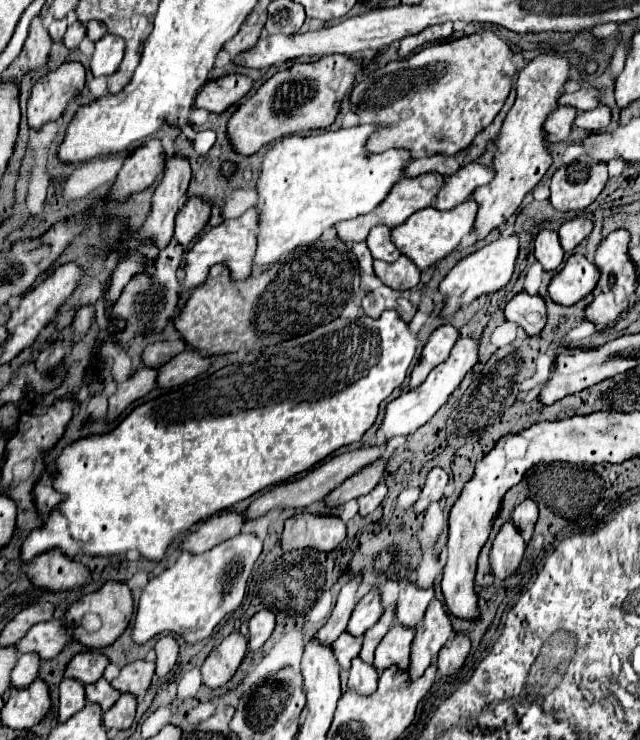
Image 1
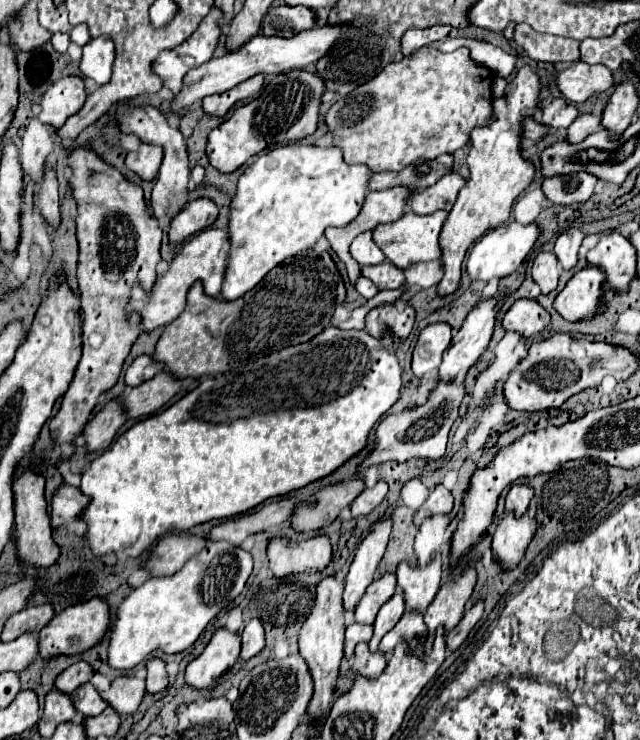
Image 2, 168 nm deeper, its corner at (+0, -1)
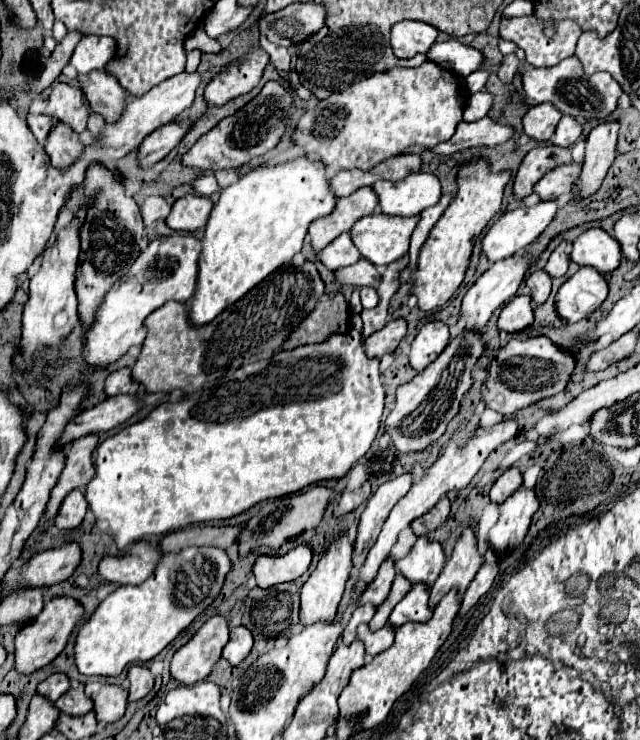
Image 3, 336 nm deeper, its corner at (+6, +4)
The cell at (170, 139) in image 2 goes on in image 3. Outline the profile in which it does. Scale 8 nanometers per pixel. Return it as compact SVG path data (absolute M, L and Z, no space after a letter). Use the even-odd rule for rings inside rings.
M104 68L98 72L90 72L86 76L78 76L80 88L88 98L90 108L100 114L106 122L116 122L130 98L128 92L118 84L114 76L110 76Z

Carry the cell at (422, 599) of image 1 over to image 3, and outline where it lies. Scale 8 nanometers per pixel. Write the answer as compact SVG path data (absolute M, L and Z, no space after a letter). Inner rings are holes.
M422 536L416 540L412 552L406 558L396 560L396 570L412 584L424 582L430 588L434 580L440 576L444 562L446 562L446 554L442 544Z

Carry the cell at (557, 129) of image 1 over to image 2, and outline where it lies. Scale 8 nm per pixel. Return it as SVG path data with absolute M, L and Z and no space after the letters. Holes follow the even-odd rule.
M532 117L524 119L524 139L532 141L532 143L538 143L538 141L544 139L544 135L546 135L548 131L550 131L550 129L548 129L546 125L540 125L540 121L536 121L536 119L532 119Z

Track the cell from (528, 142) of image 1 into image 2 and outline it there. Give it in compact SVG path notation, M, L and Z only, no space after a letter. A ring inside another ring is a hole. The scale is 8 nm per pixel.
M524 65L518 69L516 77L508 83L506 95L494 99L494 121L486 127L472 129L472 149L468 153L470 179L466 187L460 189L458 199L442 227L440 247L442 247L442 263L446 267L444 277L438 285L440 295L448 295L458 287L462 261L466 251L490 229L502 225L510 217L510 209L514 199L534 181L536 167L532 161L522 157L522 123L524 109L536 109L540 103L540 77L532 71L532 67Z

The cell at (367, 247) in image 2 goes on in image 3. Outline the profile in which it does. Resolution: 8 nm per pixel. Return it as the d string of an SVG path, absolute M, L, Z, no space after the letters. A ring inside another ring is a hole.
M344 232L340 234L336 240L332 240L324 250L320 250L316 254L316 258L328 268L328 270L338 270L342 266L350 266L356 264L356 260L360 258L360 252L356 250L356 246L350 240L350 234Z

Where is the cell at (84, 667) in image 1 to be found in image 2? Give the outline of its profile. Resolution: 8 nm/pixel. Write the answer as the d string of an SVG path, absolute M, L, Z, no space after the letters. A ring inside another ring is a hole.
M78 661L74 665L70 665L68 669L64 669L58 677L56 677L56 689L60 689L62 693L74 693L82 683L90 681L94 675L94 669L90 663L86 661Z

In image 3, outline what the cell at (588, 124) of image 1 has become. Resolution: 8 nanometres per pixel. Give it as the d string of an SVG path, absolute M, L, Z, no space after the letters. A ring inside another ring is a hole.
M562 116L562 120L556 126L556 132L552 136L554 146L572 146L582 134L582 126L572 118L572 116Z

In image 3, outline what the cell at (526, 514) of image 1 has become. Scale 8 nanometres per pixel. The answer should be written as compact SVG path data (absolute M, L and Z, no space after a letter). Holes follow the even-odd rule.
M518 468L506 470L506 472L494 482L494 486L492 486L492 490L490 490L490 500L496 502L496 504L502 504L502 502L518 488L518 484L522 484L522 474L520 474L520 470L518 470Z

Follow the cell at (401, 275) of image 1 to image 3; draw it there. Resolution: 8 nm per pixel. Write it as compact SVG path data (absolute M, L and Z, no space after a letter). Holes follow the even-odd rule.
M358 260L354 266L338 268L334 272L334 276L340 284L350 284L350 286L358 286L358 288L362 288L362 286L378 288L378 284L380 284L380 272L368 260Z

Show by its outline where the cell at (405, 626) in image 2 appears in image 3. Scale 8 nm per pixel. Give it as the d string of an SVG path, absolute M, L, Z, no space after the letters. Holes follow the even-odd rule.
M414 584L414 588L396 604L396 608L390 614L390 626L398 628L406 622L426 622L432 616L432 610L428 608L428 588L424 584Z

